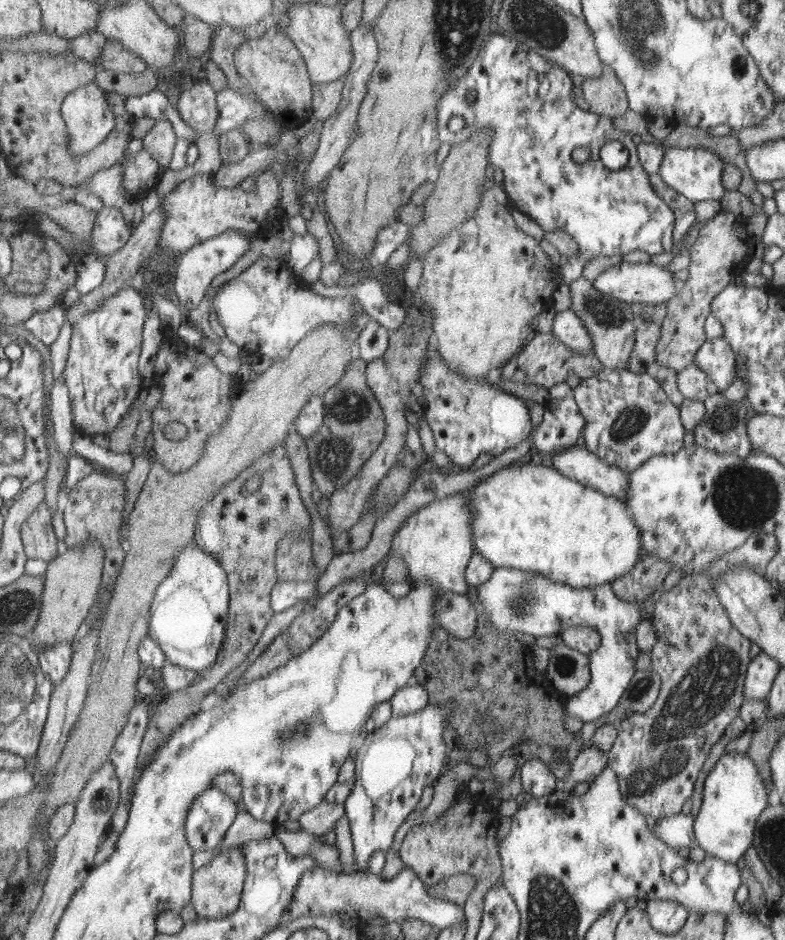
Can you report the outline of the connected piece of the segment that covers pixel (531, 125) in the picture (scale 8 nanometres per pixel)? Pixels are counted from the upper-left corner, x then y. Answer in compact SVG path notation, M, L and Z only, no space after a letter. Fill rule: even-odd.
M496 31L492 38L488 38L487 45L483 46L478 60L466 76L458 85L444 93L438 102L438 131L441 142L453 147L471 138L475 130L485 126L493 130L489 165L496 170L502 170L502 189L512 206L535 220L545 232L562 230L573 236L579 253L576 258L568 259L560 268L560 274L564 274L564 283L567 286L581 278L586 263L597 256L622 257L637 250L650 255L673 251L675 231L674 213L656 195L648 181L648 173L638 164L637 145L630 136L624 140L626 133L618 132L618 129L612 126L608 115L598 115L590 110L585 112L572 101L571 75L566 69L528 50L524 44ZM472 89L476 90L476 101L468 103L464 94ZM454 116L462 116L466 122L466 127L456 133L448 129L448 122ZM613 140L625 141L629 150L627 165L616 172L602 166L598 156L602 144ZM582 146L590 148L590 156L588 160L579 164L572 159L572 152Z

